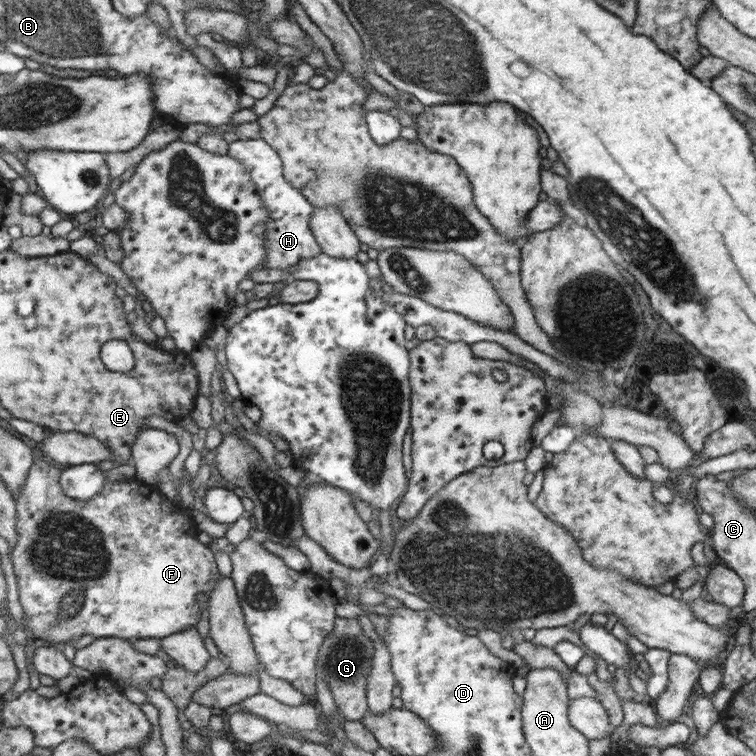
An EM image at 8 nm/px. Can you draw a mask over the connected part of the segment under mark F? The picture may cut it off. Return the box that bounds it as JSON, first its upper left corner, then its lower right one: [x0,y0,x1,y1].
[11,456,220,642]

